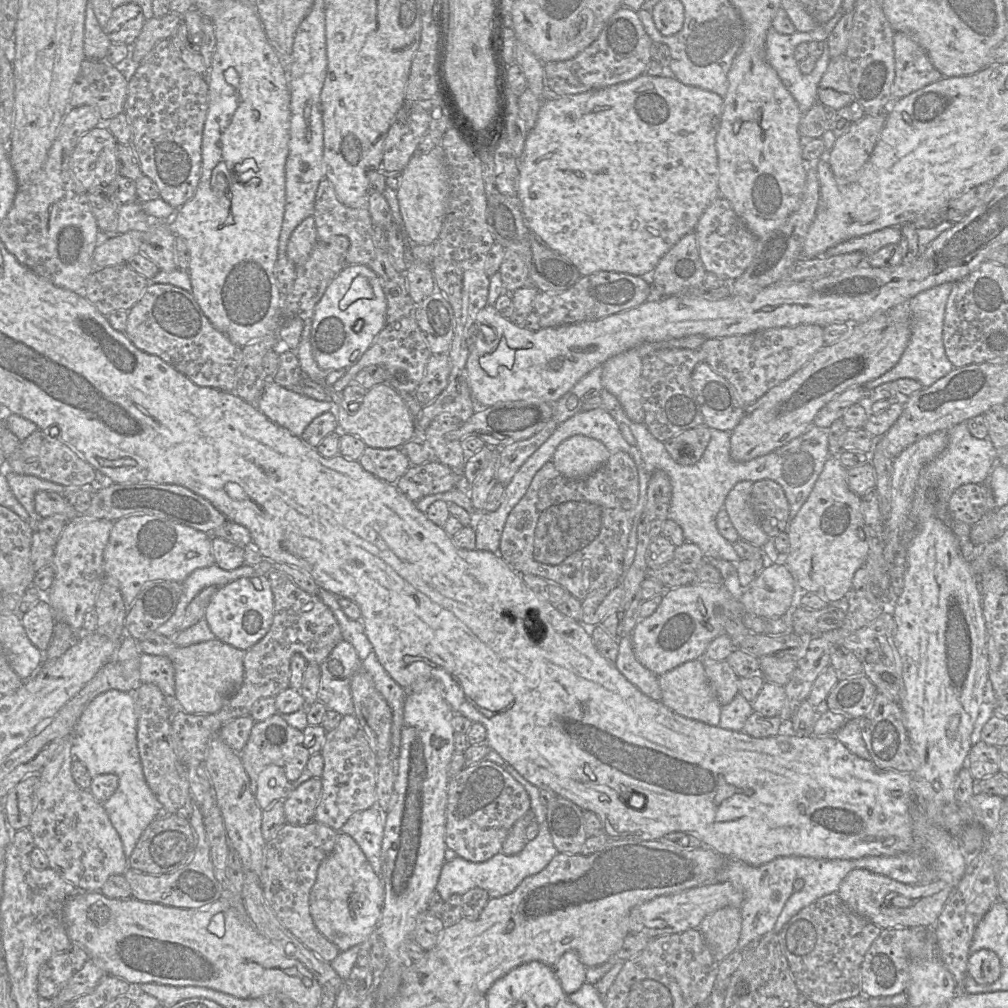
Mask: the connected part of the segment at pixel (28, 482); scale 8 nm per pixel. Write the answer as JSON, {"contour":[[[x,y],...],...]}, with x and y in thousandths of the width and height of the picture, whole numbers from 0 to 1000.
{"contour":[[[5,465],[7,478],[17,496],[28,508],[33,521],[42,513],[35,506],[34,493],[38,487],[46,486],[62,492],[73,491],[79,484],[66,484],[32,471],[17,470]]]}

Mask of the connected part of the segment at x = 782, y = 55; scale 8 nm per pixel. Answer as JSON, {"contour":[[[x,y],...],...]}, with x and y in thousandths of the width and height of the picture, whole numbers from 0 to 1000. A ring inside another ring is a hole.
{"contour":[[[835,7],[828,14],[828,16],[816,25],[813,25],[809,30],[805,32],[792,32],[790,31],[786,35],[778,35],[770,32],[768,29],[764,29],[761,33],[760,44],[759,44],[759,56],[762,63],[771,71],[774,79],[776,80],[779,87],[784,91],[787,97],[790,99],[795,113],[798,115],[807,104],[812,102],[812,85],[818,72],[821,63],[823,60],[823,50],[820,44],[820,39],[832,20],[836,16]],[[805,42],[818,42],[817,52],[814,57],[810,61],[809,67],[807,70],[799,74],[795,72],[793,68],[793,63],[789,60],[789,49],[795,43],[805,43]]]}

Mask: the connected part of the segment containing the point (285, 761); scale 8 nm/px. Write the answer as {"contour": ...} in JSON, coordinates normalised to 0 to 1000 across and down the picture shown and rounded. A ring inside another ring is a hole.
{"contour":[[[277,707],[261,715],[253,716],[247,733],[238,747],[242,763],[248,774],[248,784],[252,790],[255,786],[256,769],[266,759],[280,761],[285,774],[289,777],[298,771],[308,751],[306,744],[301,739],[301,735],[301,725],[285,718]]]}

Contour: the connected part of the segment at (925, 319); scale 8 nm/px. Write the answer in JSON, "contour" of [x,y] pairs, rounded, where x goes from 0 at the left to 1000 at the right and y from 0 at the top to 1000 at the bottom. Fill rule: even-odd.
{"contour":[[[942,280],[936,281],[915,289],[902,298],[904,309],[904,333],[902,340],[893,357],[885,366],[856,383],[859,388],[865,388],[874,381],[894,375],[907,376],[913,379],[916,384],[922,384],[947,365],[938,353],[936,340],[938,303],[945,282]]]}

